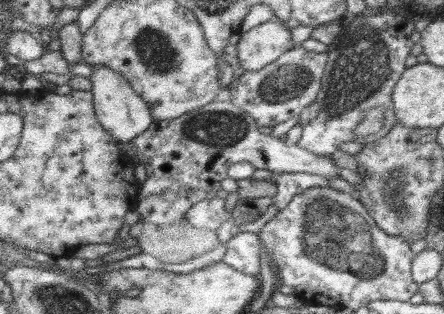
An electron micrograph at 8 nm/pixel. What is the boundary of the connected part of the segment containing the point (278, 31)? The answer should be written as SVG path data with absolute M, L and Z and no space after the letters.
M275 18L241 33L236 44L239 63L246 71L271 64L294 46L290 28Z

